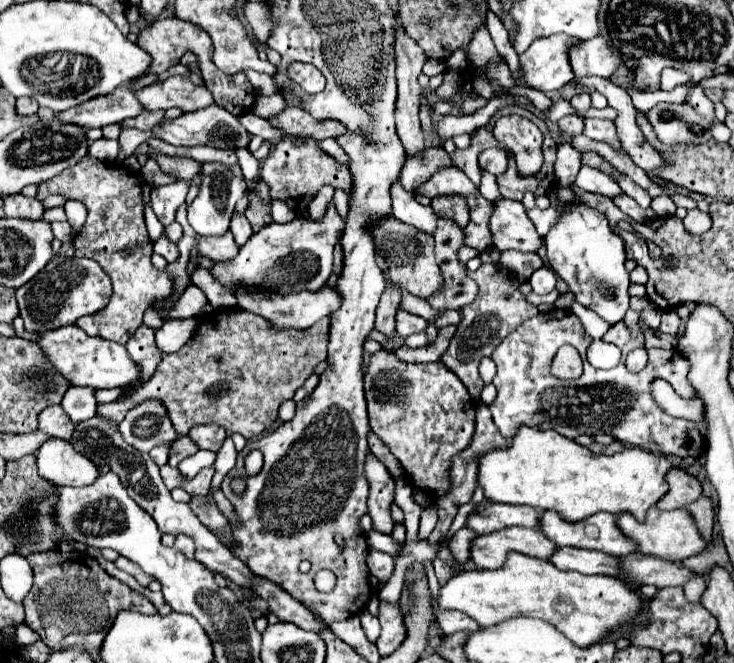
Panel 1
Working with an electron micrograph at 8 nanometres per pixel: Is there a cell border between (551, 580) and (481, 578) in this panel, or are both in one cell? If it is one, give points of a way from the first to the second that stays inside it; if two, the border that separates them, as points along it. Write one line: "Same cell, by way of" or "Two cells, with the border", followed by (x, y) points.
Same cell, by way of (516, 583)

